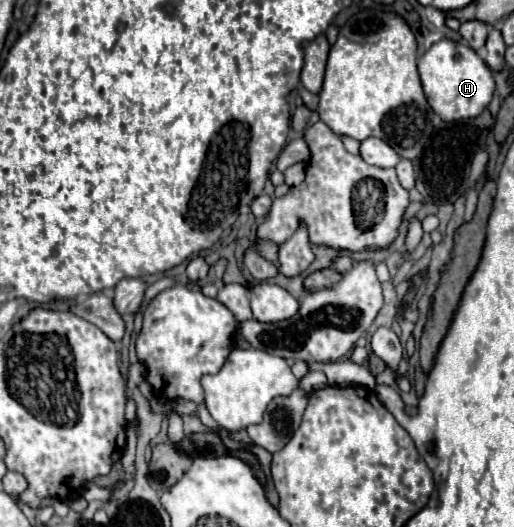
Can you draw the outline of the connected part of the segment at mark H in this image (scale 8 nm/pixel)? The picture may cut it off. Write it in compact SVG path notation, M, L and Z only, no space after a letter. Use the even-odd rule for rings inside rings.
M454 40L436 42L418 60L418 72L420 72L422 88L424 88L424 94L426 94L430 108L444 122L476 118L482 114L482 110L492 100L492 94L494 94L492 70L464 42L454 42Z

